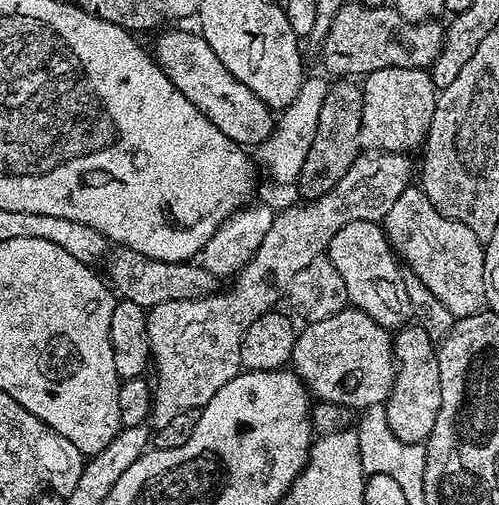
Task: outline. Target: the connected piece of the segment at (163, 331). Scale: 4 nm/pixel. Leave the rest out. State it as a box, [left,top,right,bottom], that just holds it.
[148,149,414,430]

